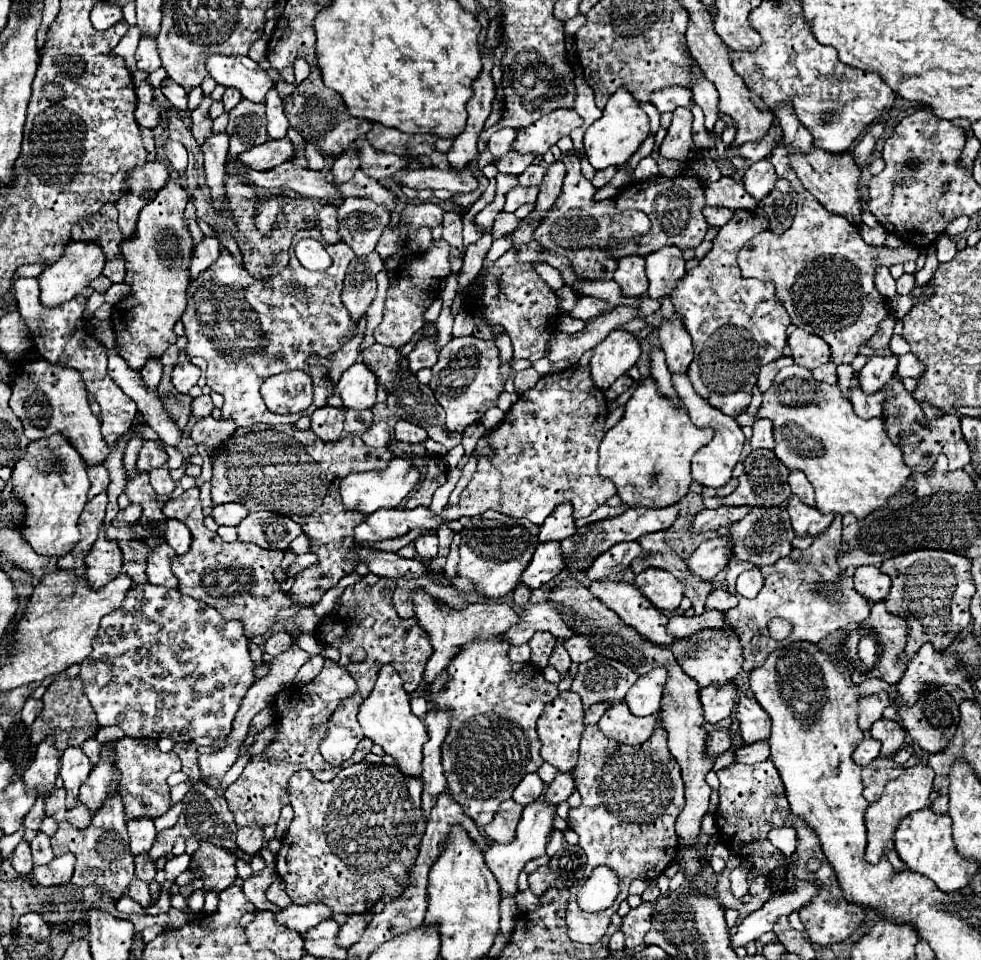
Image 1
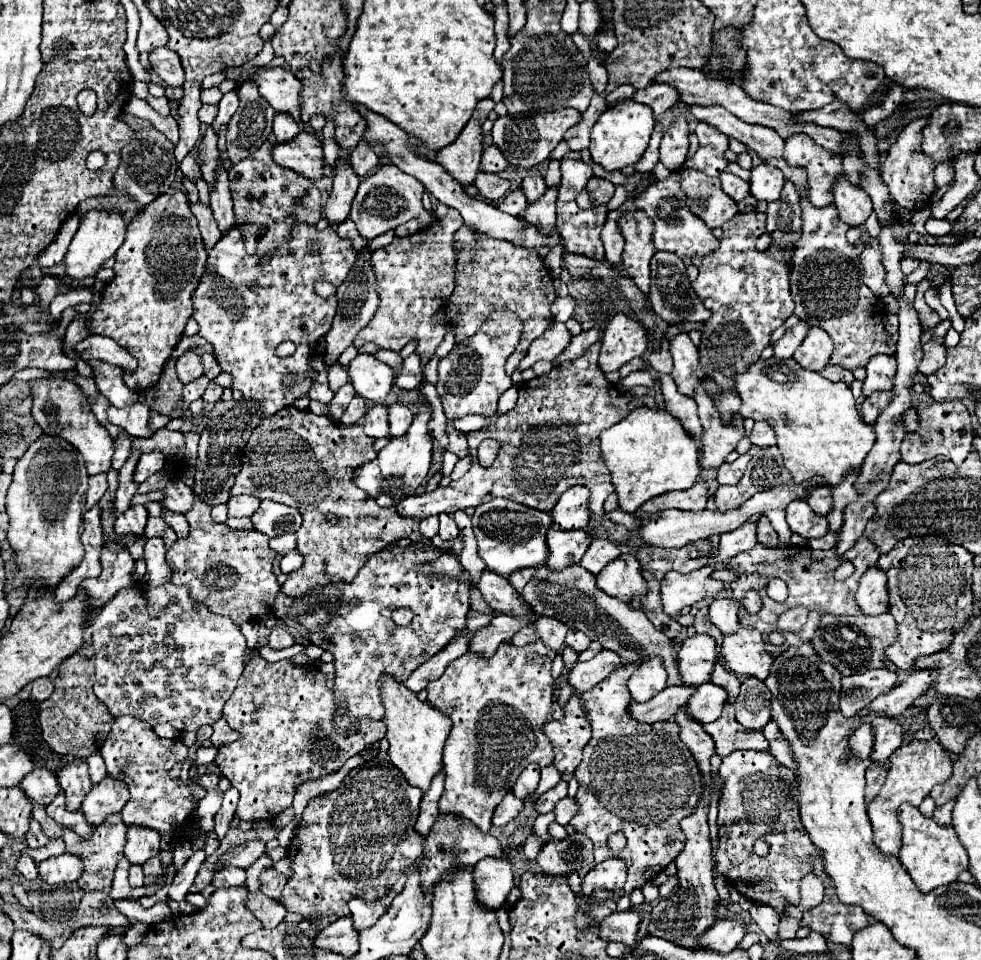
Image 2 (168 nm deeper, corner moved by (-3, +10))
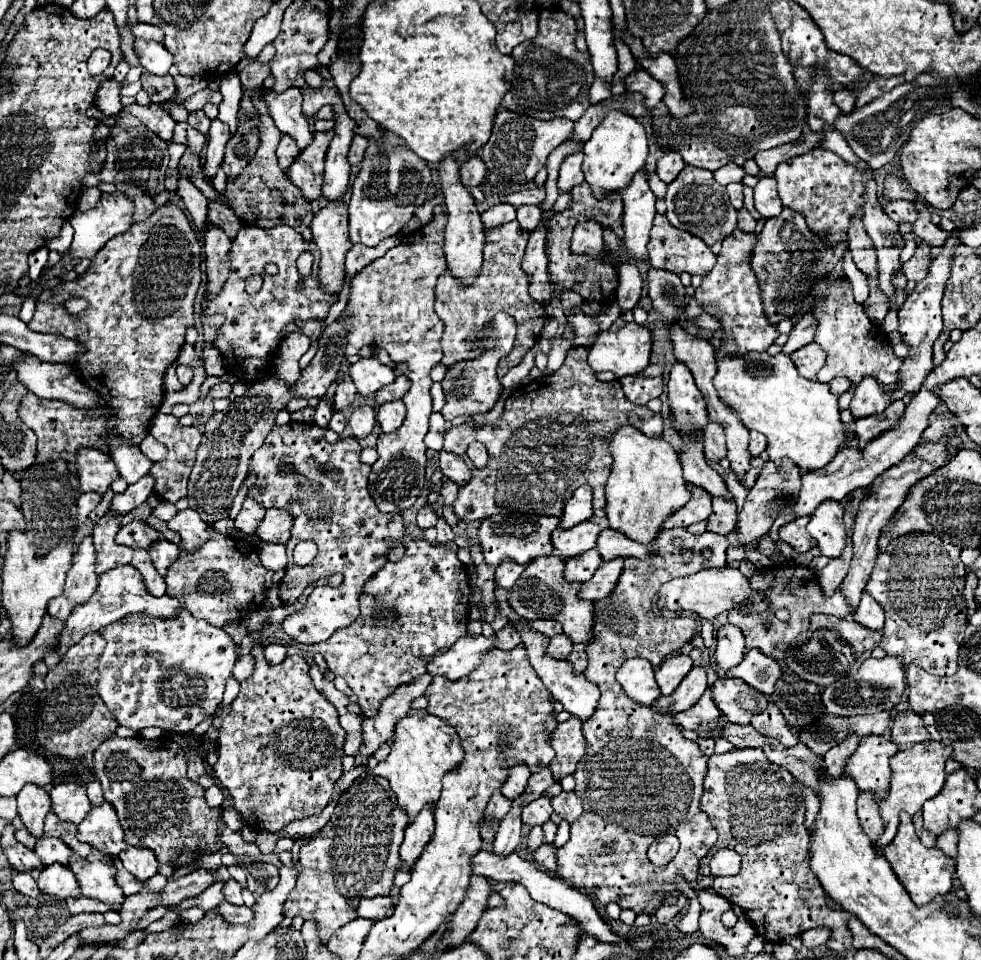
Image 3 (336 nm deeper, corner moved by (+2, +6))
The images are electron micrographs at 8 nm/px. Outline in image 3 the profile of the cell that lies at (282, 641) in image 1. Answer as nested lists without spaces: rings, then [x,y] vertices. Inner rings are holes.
[[[268,643],[264,647],[264,655],[266,655],[266,661],[270,665],[278,665],[278,663],[282,663],[286,659],[286,645],[282,645],[282,643]]]

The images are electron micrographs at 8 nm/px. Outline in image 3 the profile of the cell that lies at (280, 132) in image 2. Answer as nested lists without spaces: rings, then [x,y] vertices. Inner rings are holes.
[[[282,135],[280,145],[278,145],[278,151],[276,151],[280,169],[282,169],[282,171],[288,171],[288,165],[292,165],[292,161],[296,161],[298,153],[300,153],[300,149],[298,149],[298,147],[296,147],[296,143],[292,141],[292,137]]]

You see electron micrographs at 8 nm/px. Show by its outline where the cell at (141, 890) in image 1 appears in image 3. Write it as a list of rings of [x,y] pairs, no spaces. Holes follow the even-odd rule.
[[[118,869],[118,873],[116,873],[116,883],[124,889],[126,895],[134,895],[134,893],[138,893],[138,891],[142,889],[142,883],[140,883],[136,877],[132,877],[126,869]]]

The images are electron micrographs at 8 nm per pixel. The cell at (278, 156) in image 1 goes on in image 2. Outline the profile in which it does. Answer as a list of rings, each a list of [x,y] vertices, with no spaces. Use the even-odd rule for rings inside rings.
[[[301,131],[293,141],[275,143],[271,155],[277,165],[293,169],[307,179],[323,175],[323,149],[319,147],[317,135],[309,131]]]

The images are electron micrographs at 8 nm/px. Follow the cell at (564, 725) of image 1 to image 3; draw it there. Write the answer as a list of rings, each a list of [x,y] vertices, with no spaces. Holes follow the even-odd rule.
[[[570,717],[566,723],[560,723],[552,733],[552,747],[556,757],[550,763],[554,781],[560,781],[566,775],[572,775],[578,761],[584,757],[586,739],[582,735],[582,721]]]

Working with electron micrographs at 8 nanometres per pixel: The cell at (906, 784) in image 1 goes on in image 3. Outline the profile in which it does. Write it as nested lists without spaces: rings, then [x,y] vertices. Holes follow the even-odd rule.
[[[926,741],[926,743],[912,745],[910,749],[898,751],[890,759],[892,777],[890,777],[888,797],[880,803],[880,815],[884,819],[884,833],[878,839],[878,849],[882,849],[886,843],[890,843],[894,839],[896,829],[898,829],[898,815],[900,815],[900,811],[905,811],[909,815],[914,816],[916,812],[922,809],[924,801],[928,801],[936,793],[940,793],[940,789],[944,787],[944,779],[946,779],[944,763],[946,763],[946,759],[950,755],[952,755],[952,747],[950,745],[942,745],[938,741]]]

